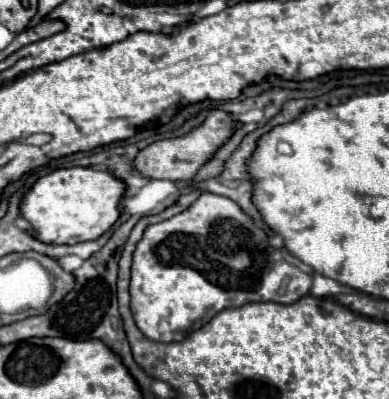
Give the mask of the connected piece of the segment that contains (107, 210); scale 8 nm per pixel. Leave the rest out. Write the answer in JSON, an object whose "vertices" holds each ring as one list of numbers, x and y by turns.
{"vertices":[[60,168,34,182,20,200,20,216,30,222,30,234,48,244,78,244,100,238,120,216,124,184,108,170]]}

